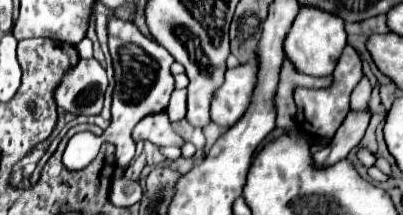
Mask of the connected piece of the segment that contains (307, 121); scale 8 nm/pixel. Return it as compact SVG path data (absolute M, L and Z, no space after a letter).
M346 46L336 72L334 72L334 80L328 88L320 88L320 90L312 90L312 88L298 88L294 90L294 102L296 102L296 126L302 132L308 132L312 136L318 138L332 138L336 134L336 130L340 128L340 124L344 122L348 110L350 110L350 94L356 88L356 84L364 78L364 70L362 70L362 60L358 58L358 54L354 52L354 48Z

